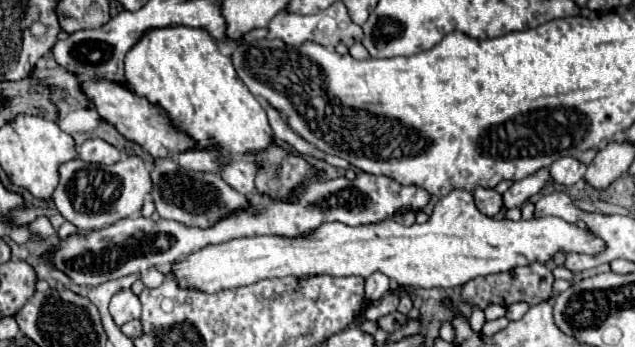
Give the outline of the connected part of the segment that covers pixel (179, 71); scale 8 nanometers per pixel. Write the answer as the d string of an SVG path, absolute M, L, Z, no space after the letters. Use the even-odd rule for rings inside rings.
M177 25L177 27L159 27L145 31L145 35L125 55L125 77L129 87L137 95L149 99L151 103L159 103L173 117L175 125L181 125L183 131L187 131L199 145L205 147L205 151L185 151L177 157L177 163L185 169L219 171L221 157L237 157L261 151L273 141L265 109L255 99L255 95L245 87L245 83L237 79L231 59L221 53L217 41L209 35L209 31L201 27ZM215 145L219 145L221 151L217 151Z

